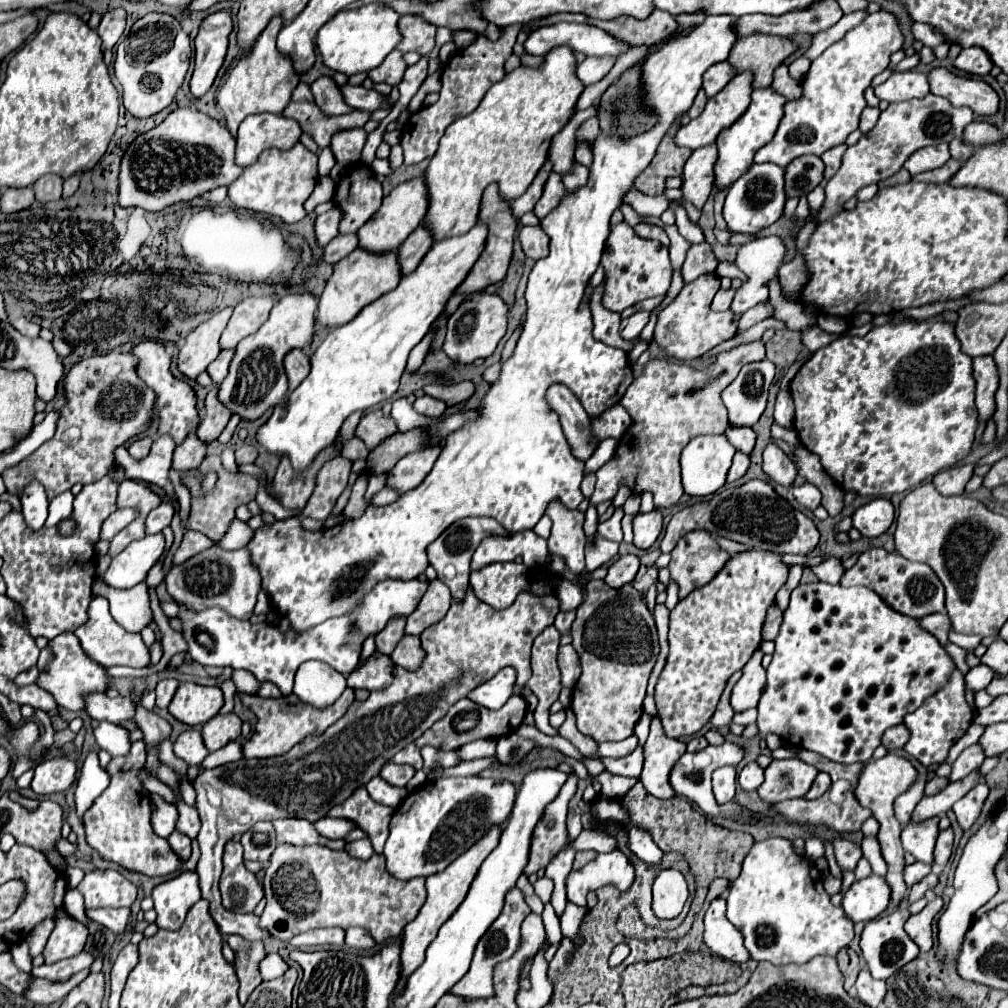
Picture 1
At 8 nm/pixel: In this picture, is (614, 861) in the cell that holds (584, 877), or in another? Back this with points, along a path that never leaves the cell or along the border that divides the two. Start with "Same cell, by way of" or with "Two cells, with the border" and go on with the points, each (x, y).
Same cell, by way of (612, 858)

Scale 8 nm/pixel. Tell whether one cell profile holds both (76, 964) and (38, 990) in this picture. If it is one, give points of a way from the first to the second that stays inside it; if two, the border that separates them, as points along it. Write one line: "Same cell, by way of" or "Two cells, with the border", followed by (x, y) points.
Two cells, with the border (34, 977), (44, 978), (51, 982), (66, 982), (71, 976), (78, 974), (81, 970), (90, 968)

